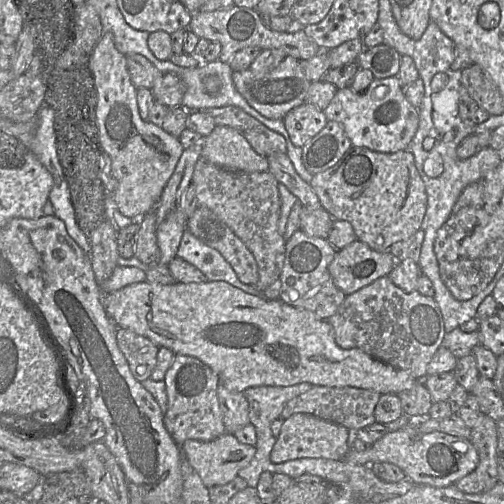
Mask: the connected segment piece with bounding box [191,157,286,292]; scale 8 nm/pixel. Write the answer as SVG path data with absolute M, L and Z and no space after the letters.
M200 157L194 167L191 184L195 187L198 206L214 212L251 251L259 273L255 287L264 292L280 278L285 260L286 241L278 232L281 210L278 181L269 171L232 171Z

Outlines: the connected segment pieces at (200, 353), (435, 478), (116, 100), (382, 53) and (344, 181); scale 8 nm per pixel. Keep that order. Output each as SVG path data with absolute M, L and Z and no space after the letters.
M208 281L206 283L180 283L175 282L170 285L159 283L139 282L127 285L117 291L103 296L103 303L107 314L118 328L129 329L139 335L145 336L157 344L159 347L167 347L175 354L184 354L198 358L208 365L218 376L219 384L222 384L228 390L244 393L245 390L257 386L292 386L303 382L315 386L324 387L355 387L359 389L368 389L379 394L398 394L401 391L412 388L418 380L409 372L393 368L379 360L376 360L360 349L342 349L334 338L334 331L328 321L318 318L313 312L287 304L280 299L269 300L266 297L248 294L238 289L226 281Z
M428 415L409 417L410 424L406 427L384 435L364 452L349 450L343 460L353 465L387 462L398 466L405 473L406 478L413 483L437 488L454 485L458 480L475 470L479 463L478 453L473 443L467 438L443 432L423 433L417 426L411 425L416 421L429 418Z
M111 32L100 37L90 54L89 68L97 90L99 142L111 159L111 174L117 182L113 199L123 216L139 219L156 207L184 148L178 138L141 119L126 56L116 49Z
M384 43L374 47L364 46L355 63L360 69L371 71L375 79L383 79L398 74L401 55Z
M352 145L335 165L314 175L310 186L334 220L348 221L357 240L381 253L418 232L426 213L425 185L408 149L381 153Z

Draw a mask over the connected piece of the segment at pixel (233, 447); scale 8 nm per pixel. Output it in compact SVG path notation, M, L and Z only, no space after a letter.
M228 432L208 442L188 439L181 449L207 488L231 482L256 452L254 446L240 443Z

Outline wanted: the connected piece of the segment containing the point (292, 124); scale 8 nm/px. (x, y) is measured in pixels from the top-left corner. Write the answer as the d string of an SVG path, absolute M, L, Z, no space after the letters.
M303 103L290 110L283 122L293 145L302 148L325 127L328 120L316 106Z

